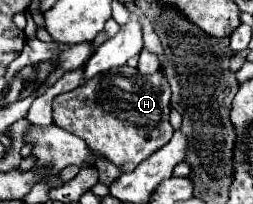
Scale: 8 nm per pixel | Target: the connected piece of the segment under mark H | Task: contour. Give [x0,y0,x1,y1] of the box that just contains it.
[54,66,174,172]

